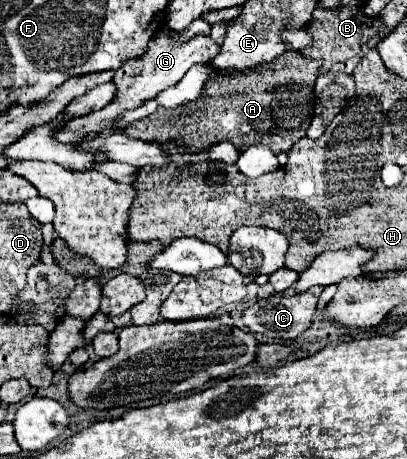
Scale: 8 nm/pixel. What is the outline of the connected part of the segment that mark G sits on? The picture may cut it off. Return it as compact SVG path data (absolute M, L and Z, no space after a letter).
M169 28L159 30L155 36L151 36L145 54L125 60L123 66L115 72L113 82L119 88L119 96L115 96L115 100L111 104L107 104L107 108L103 108L103 110L97 110L93 114L87 114L87 116L67 122L67 128L57 132L57 140L71 142L71 140L79 140L81 136L99 132L99 128L103 128L103 124L109 124L111 120L115 120L115 116L121 116L127 108L135 108L135 106L143 104L145 100L153 98L155 94L159 94L163 88L177 84L193 64L211 62L219 54L219 50L221 50L221 46L209 34L199 34L199 36L193 36L191 40L179 40Z

